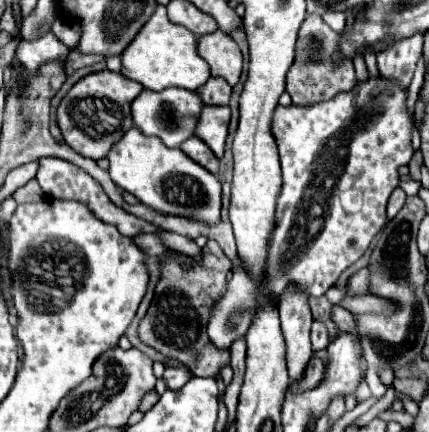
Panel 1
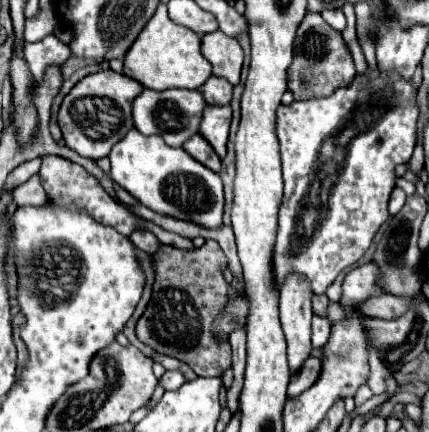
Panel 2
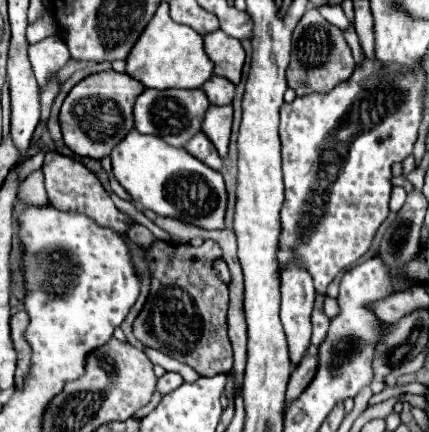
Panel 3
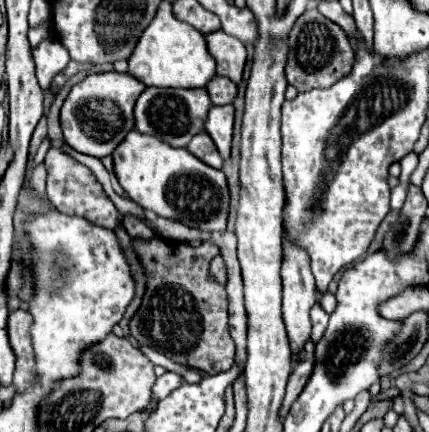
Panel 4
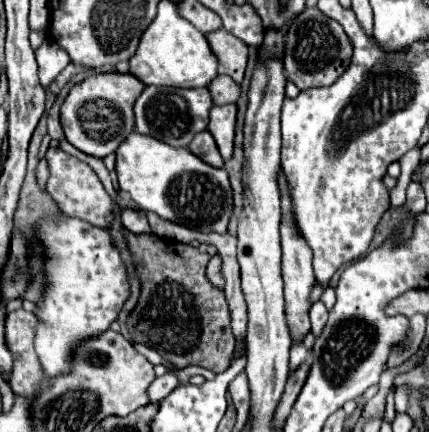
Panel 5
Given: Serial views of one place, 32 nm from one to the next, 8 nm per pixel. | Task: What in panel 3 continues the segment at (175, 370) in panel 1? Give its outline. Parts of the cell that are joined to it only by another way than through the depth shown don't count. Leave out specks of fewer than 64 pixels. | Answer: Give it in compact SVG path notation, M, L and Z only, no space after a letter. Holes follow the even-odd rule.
M166 372L162 378L158 378L158 386L156 390L160 390L162 394L168 394L172 390L176 390L178 386L182 386L182 376L178 372Z

